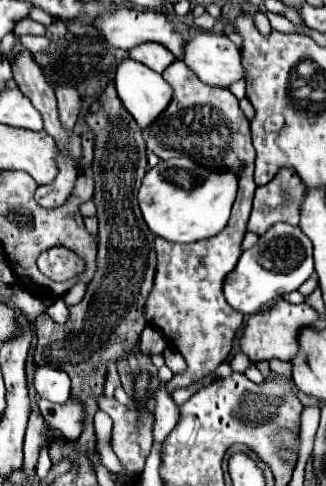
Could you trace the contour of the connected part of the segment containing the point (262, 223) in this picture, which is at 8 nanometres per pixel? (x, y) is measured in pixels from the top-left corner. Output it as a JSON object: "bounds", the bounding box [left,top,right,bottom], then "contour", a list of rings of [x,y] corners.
{"bounds":[247,169,305,235],"contour":[[[281,169],[267,187],[257,187],[253,199],[253,211],[247,229],[263,235],[273,223],[299,223],[299,207],[305,195],[305,187],[297,173]]]}

